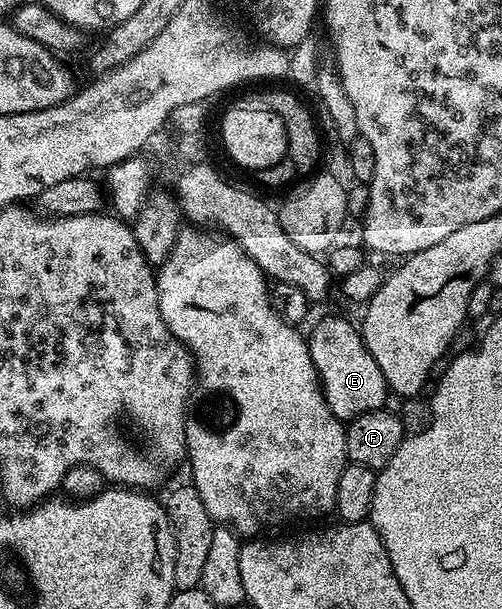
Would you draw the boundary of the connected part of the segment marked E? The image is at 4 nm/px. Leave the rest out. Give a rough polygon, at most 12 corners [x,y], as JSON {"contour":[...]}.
{"contour":[[355,321],[308,332],[322,393],[338,420],[388,397]]}

